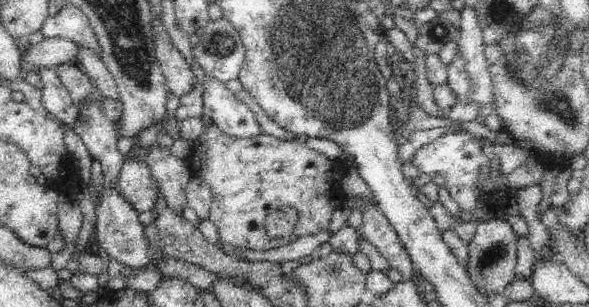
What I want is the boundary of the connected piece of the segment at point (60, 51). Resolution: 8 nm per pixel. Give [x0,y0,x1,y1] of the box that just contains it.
[21,37,79,75]

